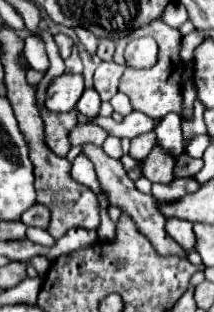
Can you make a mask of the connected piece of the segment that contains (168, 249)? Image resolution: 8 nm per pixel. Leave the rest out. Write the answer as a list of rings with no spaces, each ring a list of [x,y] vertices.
[[[84,145],[82,151],[84,151],[84,155],[94,163],[94,169],[96,169],[96,175],[98,175],[98,181],[100,181],[100,187],[102,187],[102,191],[106,193],[110,205],[116,205],[122,213],[126,213],[126,215],[136,223],[138,231],[152,243],[152,247],[154,247],[160,255],[166,255],[166,257],[168,257],[168,255],[174,255],[174,257],[186,259],[186,257],[188,257],[186,249],[184,249],[180,243],[176,243],[176,241],[166,233],[166,219],[164,219],[164,215],[162,215],[158,209],[154,209],[154,199],[152,199],[152,195],[140,193],[140,191],[136,189],[134,181],[126,175],[122,163],[120,163],[118,159],[110,159],[110,157],[102,151],[102,147]]]

